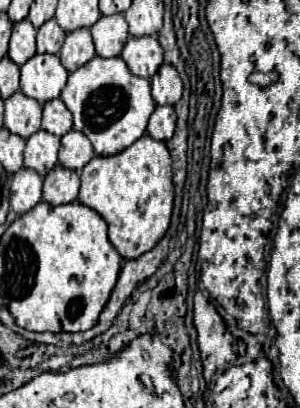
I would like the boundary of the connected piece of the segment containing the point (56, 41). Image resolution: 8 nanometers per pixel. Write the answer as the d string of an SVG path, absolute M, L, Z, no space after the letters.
M47 20L43 28L37 30L37 54L57 54L63 46L65 32L55 24L55 20Z

